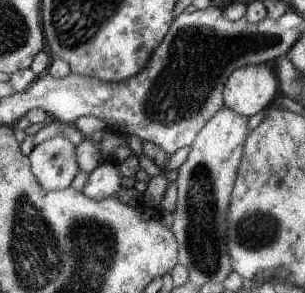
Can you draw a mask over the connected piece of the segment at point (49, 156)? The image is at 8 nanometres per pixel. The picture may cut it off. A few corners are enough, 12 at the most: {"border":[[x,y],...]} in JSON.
{"border":[[57,134],[29,153],[45,190],[69,188],[76,146]]}

